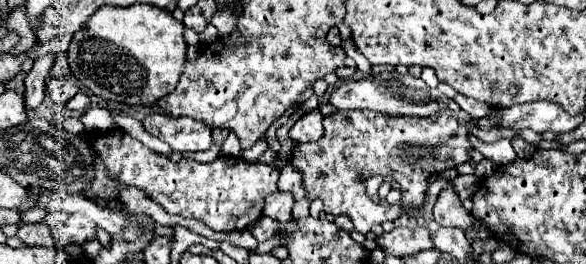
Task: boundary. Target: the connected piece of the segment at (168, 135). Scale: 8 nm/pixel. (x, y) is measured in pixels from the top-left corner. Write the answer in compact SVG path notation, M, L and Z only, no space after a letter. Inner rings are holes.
M153 113L143 121L145 131L165 141L173 151L205 151L213 147L211 129L203 127L203 123L195 123L195 119L171 117Z

